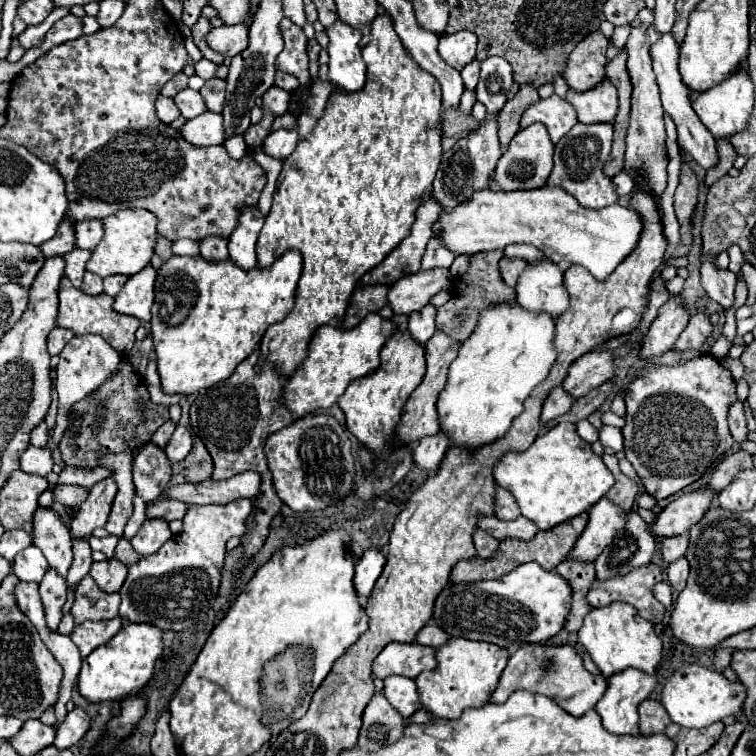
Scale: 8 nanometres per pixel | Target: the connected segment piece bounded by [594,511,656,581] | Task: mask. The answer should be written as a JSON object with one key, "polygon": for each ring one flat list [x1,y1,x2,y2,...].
{"polygon":[[628,513,628,523,614,541,598,555,596,579,608,581,616,575,626,575,632,569,648,565,656,553,656,537,650,533,650,527,636,513]]}

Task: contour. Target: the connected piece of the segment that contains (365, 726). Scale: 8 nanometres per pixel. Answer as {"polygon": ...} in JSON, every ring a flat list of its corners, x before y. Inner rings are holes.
{"polygon":[[376,693,364,709,358,747,364,751,378,751,396,743,404,733,404,719,394,711,382,693]]}

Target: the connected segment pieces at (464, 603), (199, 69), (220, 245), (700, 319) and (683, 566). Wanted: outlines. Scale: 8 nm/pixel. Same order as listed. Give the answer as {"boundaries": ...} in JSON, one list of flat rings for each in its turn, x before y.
{"boundaries":[[[526,563,502,579,478,583,450,583,436,599,432,623,438,623,452,637,488,641,510,651,522,643,542,643,554,637,570,613,570,583,556,571,544,571,538,563]],[[202,57,202,59,194,65,194,69,196,69,196,73,198,73,202,79,214,79,214,77,216,77,216,71,218,71,218,65,216,65,214,61]],[[212,237,212,239,204,239,200,243,200,255,206,261,228,261,228,251,226,251,228,241]],[[692,315,688,327,682,331,682,335,678,337,674,349,676,351,688,351,688,349,700,349,704,345,704,341,710,337,712,333,712,323,706,315]],[[680,557,678,561,670,563,666,573,668,573,668,583,674,587,674,593,680,593,682,587,686,585,686,579,688,579,688,559,686,557]]]}

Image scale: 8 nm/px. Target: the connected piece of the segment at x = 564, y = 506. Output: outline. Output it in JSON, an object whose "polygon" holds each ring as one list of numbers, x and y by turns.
{"polygon":[[558,423,540,435,526,451,510,451,494,467,496,483,516,497,524,517,532,519,538,529,550,529,588,511,614,485,610,469,584,439,576,433,576,425]]}

